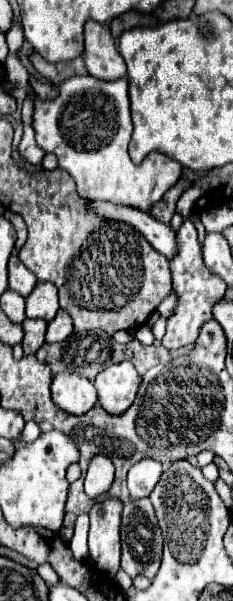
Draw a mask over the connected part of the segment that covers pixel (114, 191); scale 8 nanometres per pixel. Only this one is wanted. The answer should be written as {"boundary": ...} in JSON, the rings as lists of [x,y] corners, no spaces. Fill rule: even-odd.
{"boundary":[[[91,75],[69,77],[59,85],[59,95],[55,99],[43,101],[33,93],[31,119],[37,145],[45,153],[55,153],[59,167],[69,171],[77,183],[77,193],[83,197],[149,211],[149,207],[157,203],[181,177],[181,165],[161,153],[149,153],[141,165],[131,161],[127,145],[133,133],[133,123],[129,115],[127,77],[117,81],[101,81]],[[75,147],[99,149],[79,151]]]}

